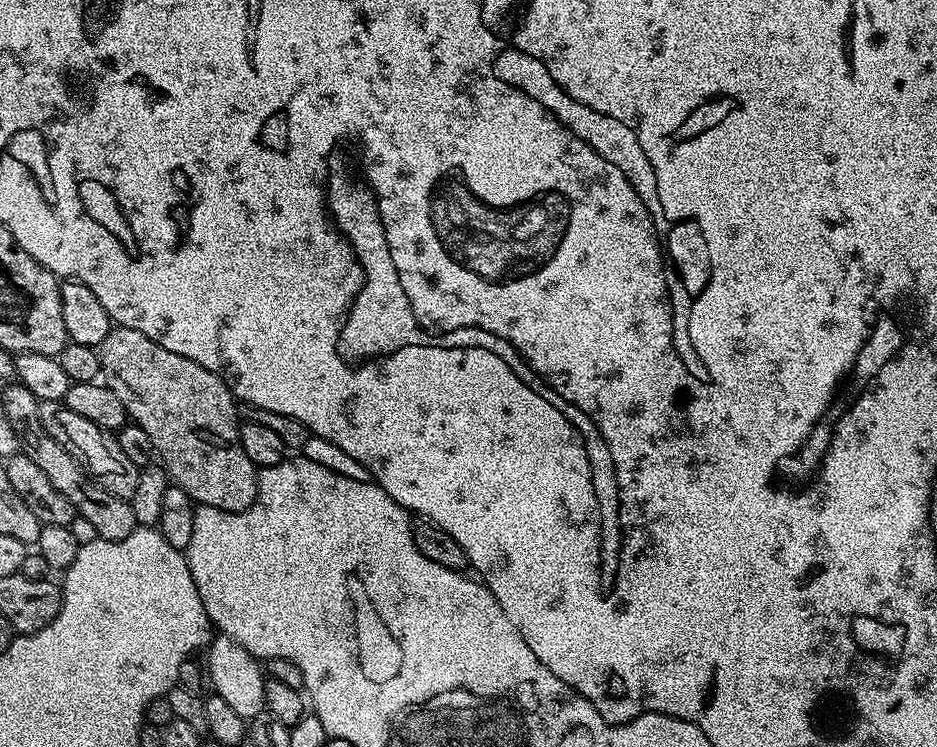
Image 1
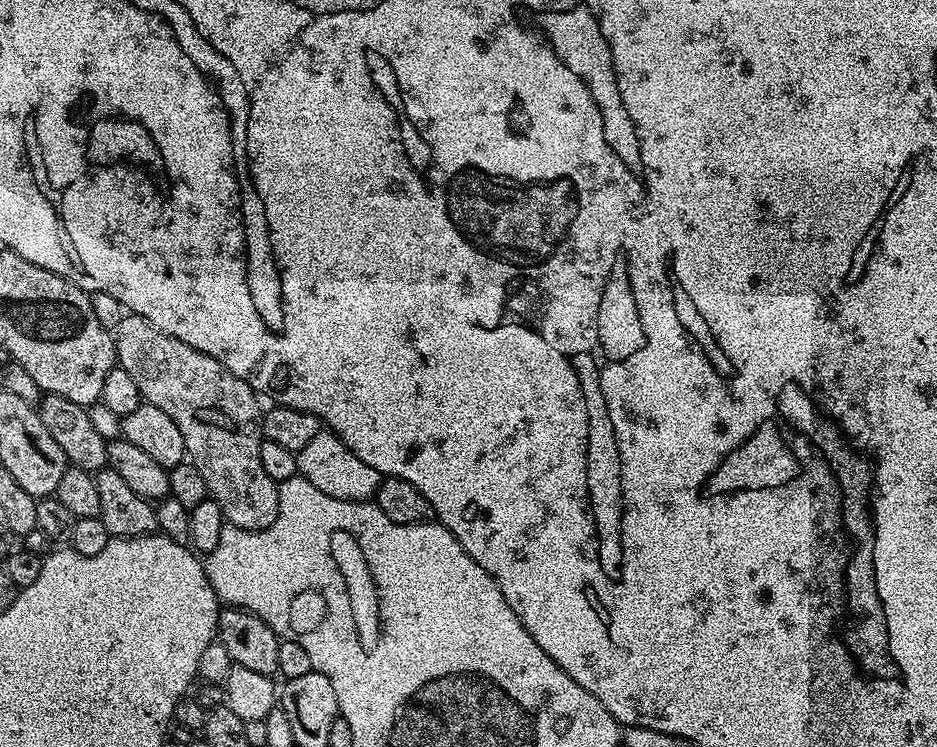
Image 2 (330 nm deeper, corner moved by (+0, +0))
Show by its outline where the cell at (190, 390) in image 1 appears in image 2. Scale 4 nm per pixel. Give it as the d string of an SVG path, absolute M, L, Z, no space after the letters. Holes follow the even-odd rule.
M125 314L122 322L114 330L116 341L116 359L118 366L134 378L141 397L147 403L158 406L174 418L178 430L182 430L184 450L187 459L202 474L206 481L206 490L209 497L218 502L225 521L242 530L257 532L266 530L278 518L278 494L280 493L277 481L262 470L262 454L260 453L260 441L262 433L260 422L262 419L261 401L252 388L242 382L226 366L222 366L210 354L202 354L194 350L194 346L186 346L186 342L178 342L170 334L162 334L146 318Z

